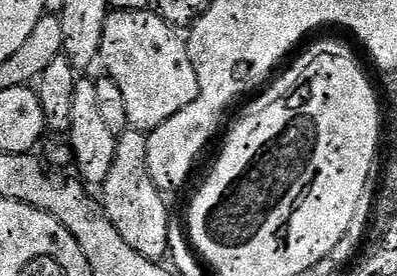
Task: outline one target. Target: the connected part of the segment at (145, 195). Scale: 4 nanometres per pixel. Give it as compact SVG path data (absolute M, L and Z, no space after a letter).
M135 129L124 130L117 135L117 148L115 164L103 187L103 213L109 217L111 224L115 224L115 229L119 231L119 236L139 252L139 256L147 256L154 260L161 260L170 253L169 242L171 232L169 232L169 206L165 203L166 195L157 189L156 184L151 180L149 169L147 168L147 144L148 137L142 131Z

